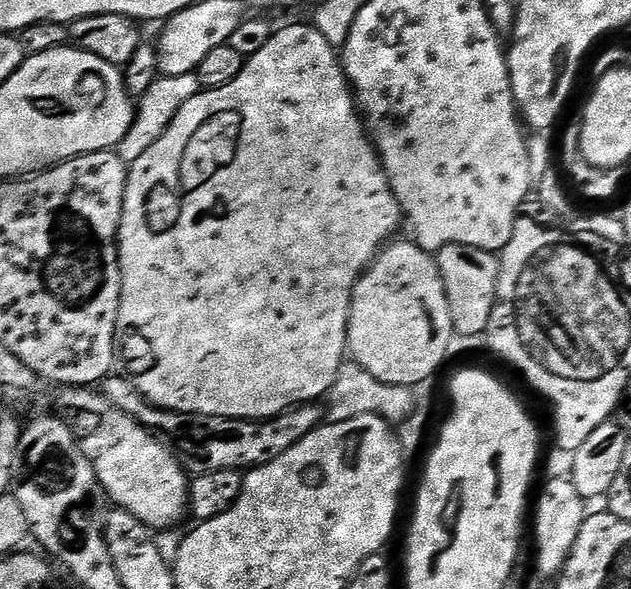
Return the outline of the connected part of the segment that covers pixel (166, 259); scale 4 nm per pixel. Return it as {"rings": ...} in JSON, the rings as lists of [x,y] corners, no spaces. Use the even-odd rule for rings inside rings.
{"rings":[[[287,25],[284,29],[276,28],[271,37],[257,55],[246,58],[243,63],[241,75],[233,79],[233,83],[225,83],[225,87],[216,89],[204,89],[196,97],[189,99],[181,111],[177,111],[175,118],[169,123],[165,135],[141,155],[141,159],[134,161],[127,171],[127,186],[125,187],[125,199],[121,211],[121,223],[119,224],[119,270],[121,271],[121,303],[117,311],[117,327],[115,328],[115,343],[117,346],[117,361],[127,380],[141,391],[145,401],[155,406],[156,409],[168,409],[174,413],[195,413],[198,417],[228,417],[238,421],[268,421],[270,417],[276,417],[286,411],[295,409],[299,405],[318,402],[326,398],[331,392],[334,381],[337,379],[339,368],[348,356],[347,351],[347,324],[349,323],[349,307],[353,287],[359,282],[359,277],[371,265],[371,260],[379,254],[379,250],[388,244],[396,236],[399,224],[404,224],[403,208],[397,203],[397,199],[391,190],[389,179],[385,175],[383,165],[379,162],[379,155],[365,128],[365,122],[357,108],[355,94],[343,73],[340,54],[336,46],[330,45],[325,40],[321,31],[317,31],[314,25]]]}

